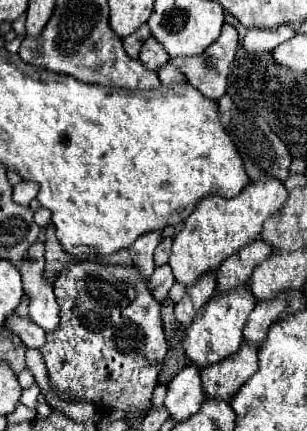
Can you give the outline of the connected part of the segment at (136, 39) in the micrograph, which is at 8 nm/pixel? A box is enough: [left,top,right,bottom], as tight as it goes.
[122,24,150,58]

